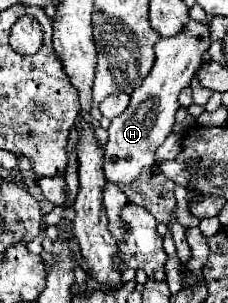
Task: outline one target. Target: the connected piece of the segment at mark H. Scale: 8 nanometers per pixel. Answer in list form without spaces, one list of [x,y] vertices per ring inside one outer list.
[[[189,21],[185,31],[173,35],[171,39],[159,39],[155,43],[155,65],[151,69],[151,73],[143,79],[141,87],[137,87],[131,93],[131,103],[129,107],[119,115],[113,117],[111,125],[109,125],[109,139],[107,139],[107,147],[105,147],[105,157],[103,157],[103,171],[105,171],[105,179],[115,183],[115,185],[129,185],[133,183],[141,171],[145,167],[155,165],[155,151],[157,147],[167,139],[167,135],[173,131],[173,123],[175,123],[175,111],[179,109],[179,91],[183,87],[187,87],[197,71],[197,67],[201,65],[201,55],[203,51],[209,49],[209,25],[207,23],[197,23],[197,21]]]

